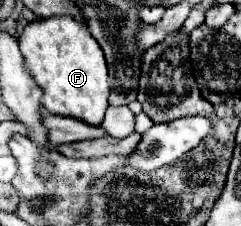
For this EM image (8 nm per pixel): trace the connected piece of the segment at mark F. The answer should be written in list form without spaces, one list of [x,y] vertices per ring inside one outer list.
[[[52,16],[30,22],[20,36],[20,52],[24,64],[42,90],[40,104],[56,116],[70,116],[90,126],[100,126],[108,108],[108,70],[104,52],[92,38],[86,26],[72,16]]]

